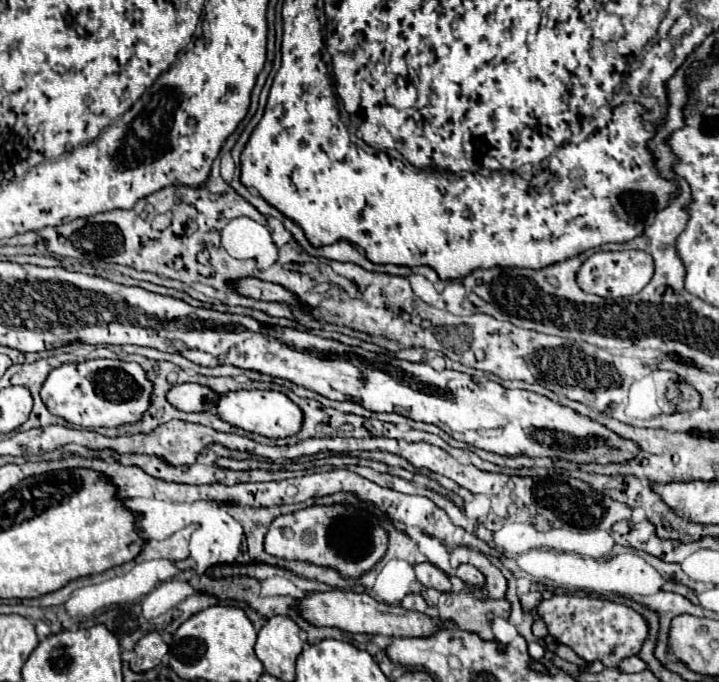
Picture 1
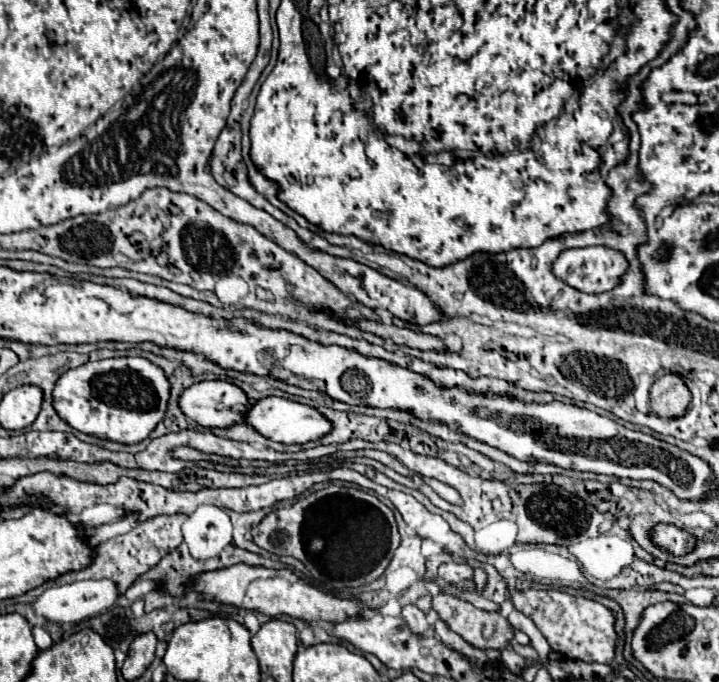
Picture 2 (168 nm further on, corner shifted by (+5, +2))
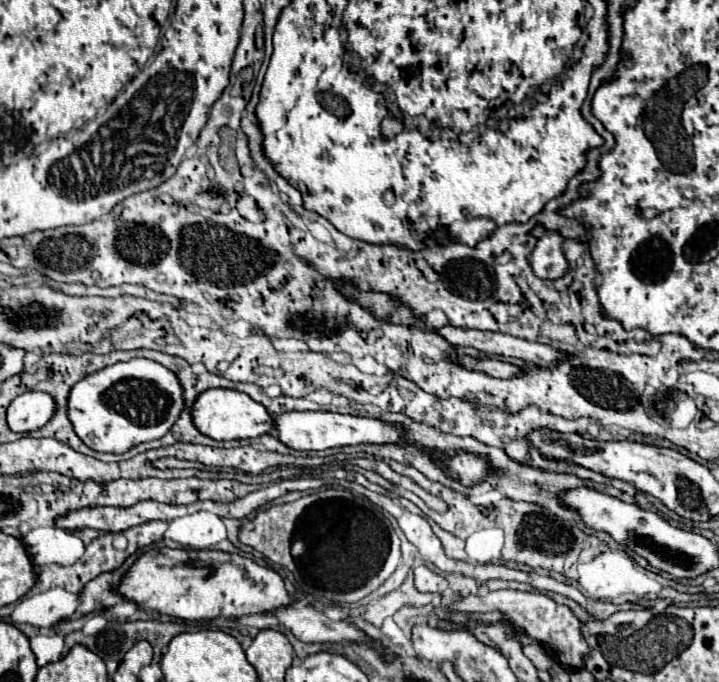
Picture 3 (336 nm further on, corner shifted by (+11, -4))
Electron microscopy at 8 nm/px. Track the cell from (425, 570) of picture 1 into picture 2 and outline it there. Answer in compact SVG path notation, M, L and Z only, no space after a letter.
M440 592L432 596L432 608L464 640L478 648L504 648L512 638L512 626L498 612L476 610L472 604Z

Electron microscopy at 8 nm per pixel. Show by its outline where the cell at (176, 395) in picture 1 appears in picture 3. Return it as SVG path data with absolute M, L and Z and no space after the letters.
M224 388L206 390L204 394L198 396L192 418L196 428L214 440L242 440L276 432L272 414L268 414L268 410L262 404L254 402L248 394L236 390L224 390Z

